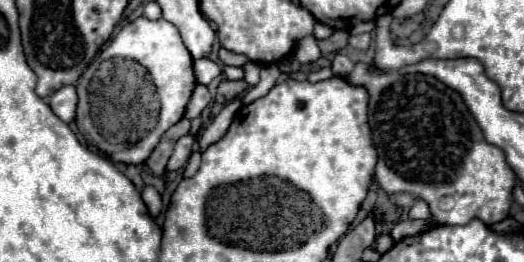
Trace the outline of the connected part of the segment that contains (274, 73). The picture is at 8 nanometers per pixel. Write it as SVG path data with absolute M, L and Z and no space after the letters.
M271 63L271 65L261 65L261 81L259 81L255 87L249 87L249 89L247 89L247 93L243 95L243 103L251 103L251 101L263 97L263 95L275 85L279 73L281 73L281 71L279 71L279 67L277 67L275 63Z

